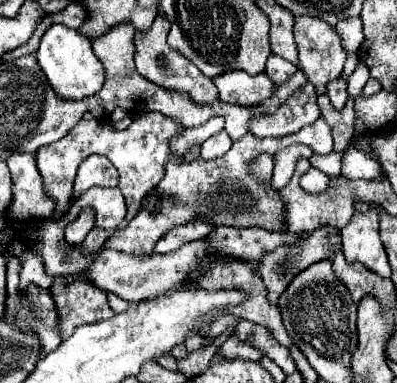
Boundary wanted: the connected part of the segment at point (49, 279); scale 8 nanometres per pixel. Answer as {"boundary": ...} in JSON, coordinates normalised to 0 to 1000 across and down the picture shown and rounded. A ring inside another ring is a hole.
{"boundary":[[[65,645],[65,655],[45,671],[50,681],[50,744],[45,744],[45,760],[50,765],[65,765],[76,755],[76,744],[91,744],[111,760],[126,760],[131,744],[136,744],[136,723],[131,718],[116,718],[116,702],[111,702],[111,681],[96,661],[81,661],[81,650]]]}

